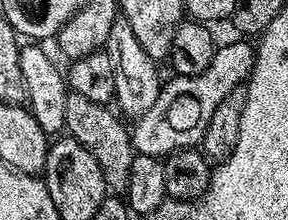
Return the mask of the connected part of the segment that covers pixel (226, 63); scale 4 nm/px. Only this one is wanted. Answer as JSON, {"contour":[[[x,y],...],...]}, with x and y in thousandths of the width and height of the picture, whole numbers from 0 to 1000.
{"contour":[[[826,182],[840,186],[813,186],[802,205],[760,200],[736,250],[736,286],[722,286],[722,314],[694,323],[694,341],[667,341],[663,350],[604,341],[594,345],[594,368],[580,364],[566,382],[556,432],[542,432],[542,468],[528,468],[528,486],[514,486],[514,505],[490,514],[448,591],[469,695],[573,723],[583,700],[608,695],[618,677],[667,677],[698,664],[708,595],[736,541],[736,505],[750,505],[750,486],[764,486],[764,468],[778,455],[778,432],[792,432],[792,414],[806,414],[833,382],[865,373],[868,341],[882,323],[885,209],[872,191],[868,205],[854,191],[865,182]]]}

